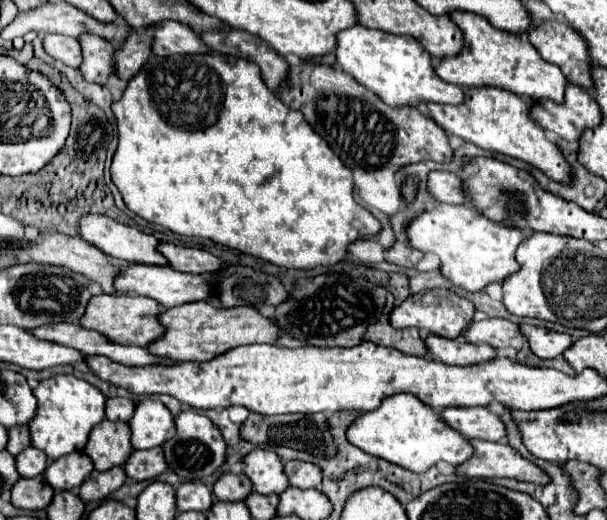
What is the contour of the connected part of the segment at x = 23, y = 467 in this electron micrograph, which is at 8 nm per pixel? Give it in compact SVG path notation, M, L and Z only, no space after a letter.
M36 447L24 449L24 453L16 455L16 467L20 477L38 477L48 467L48 457L44 451Z

